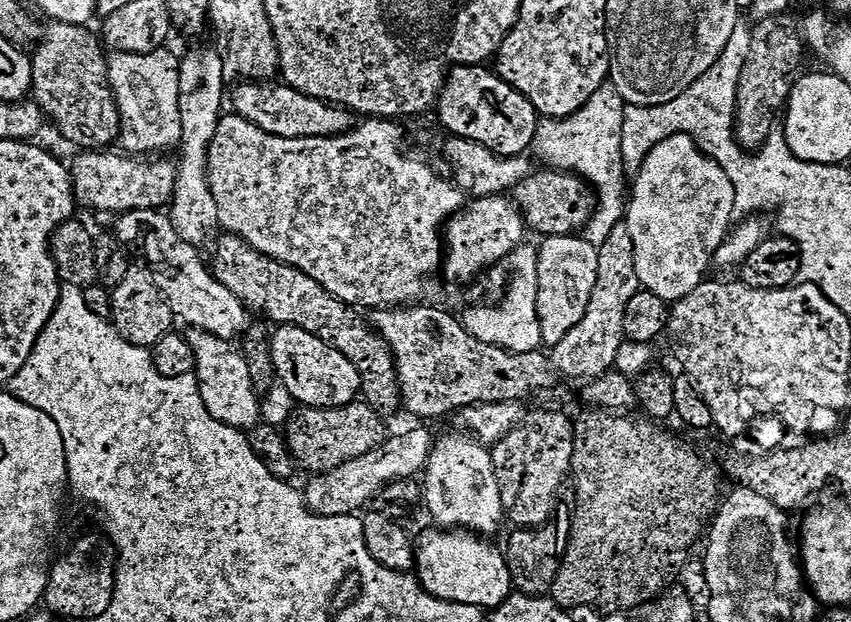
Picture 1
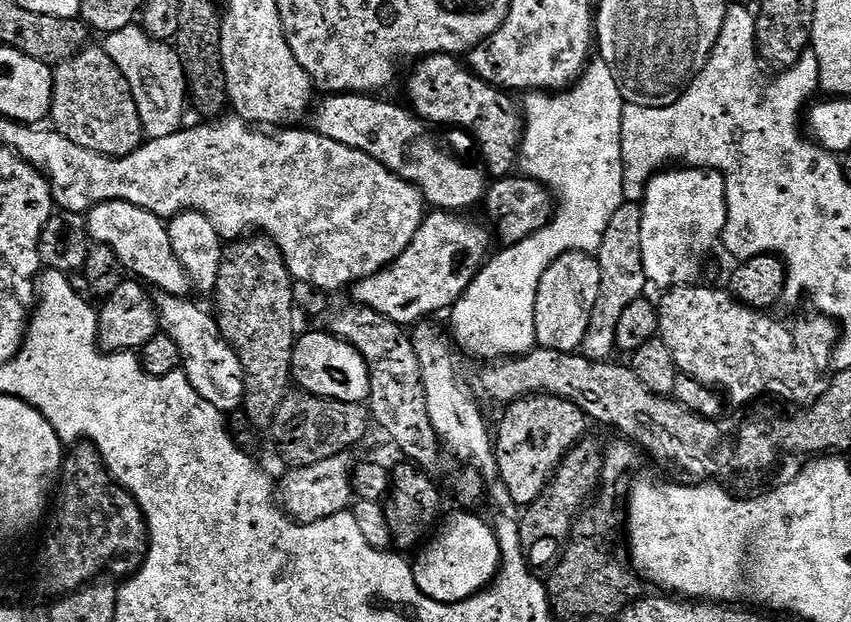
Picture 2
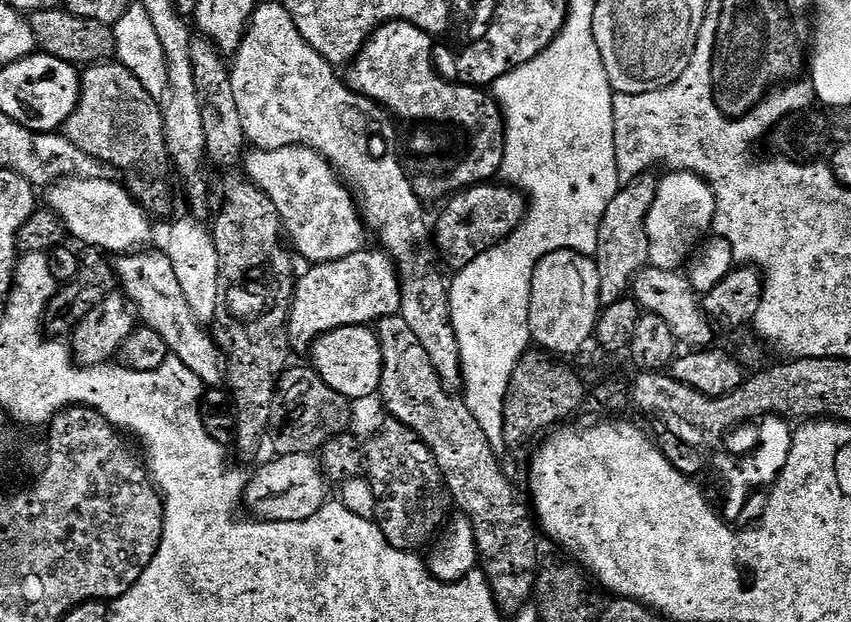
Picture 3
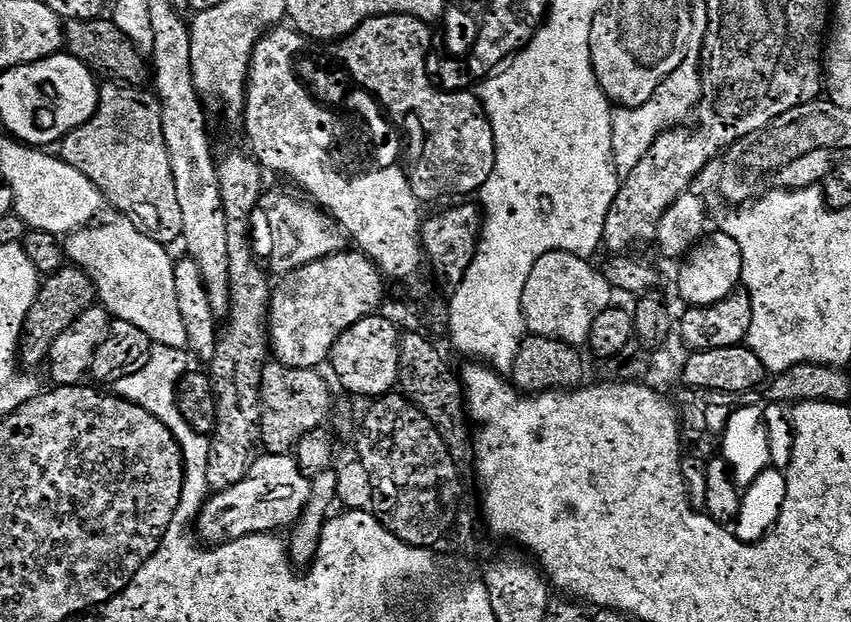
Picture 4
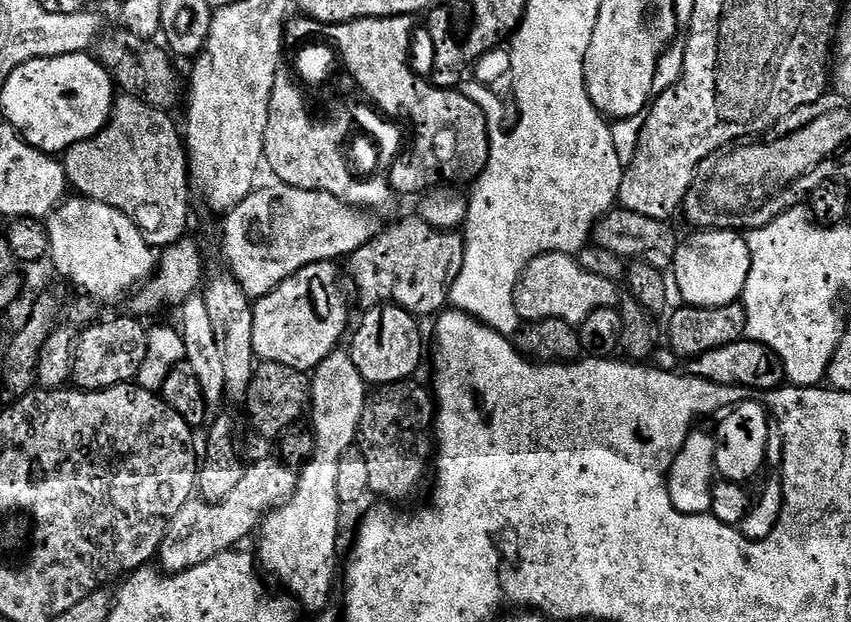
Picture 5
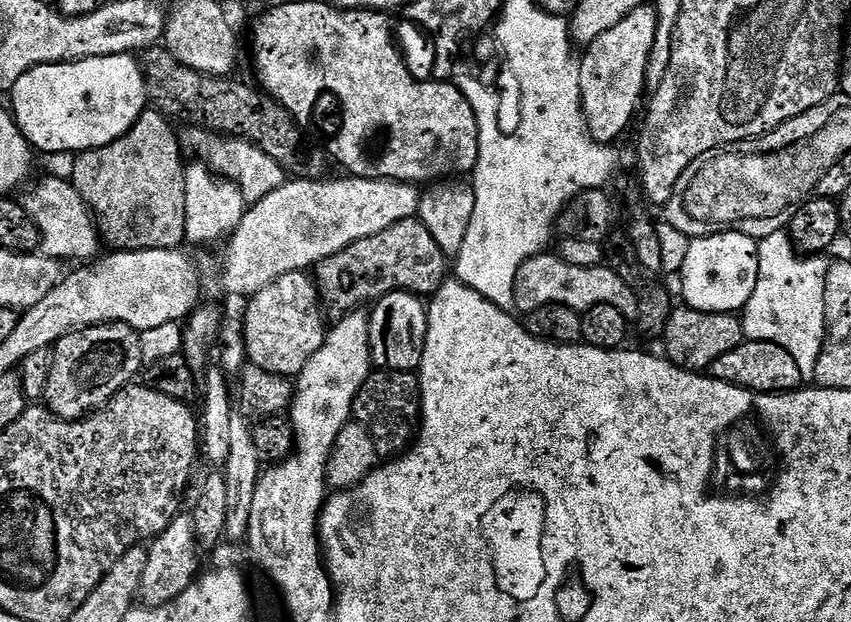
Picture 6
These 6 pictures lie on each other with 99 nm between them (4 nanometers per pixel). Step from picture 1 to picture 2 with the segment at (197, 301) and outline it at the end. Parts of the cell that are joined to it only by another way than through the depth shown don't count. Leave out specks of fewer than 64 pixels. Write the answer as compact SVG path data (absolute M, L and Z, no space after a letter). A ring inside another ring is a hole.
M102 202L95 204L86 213L88 234L98 245L103 246L111 255L116 255L121 265L139 278L145 285L159 290L169 296L187 297L190 281L186 270L177 260L171 249L168 225L161 217L152 212L142 210L138 206L130 206L130 202ZM105 244L105 245L102 245ZM153 284L153 285L152 285ZM156 287L156 288L155 288Z

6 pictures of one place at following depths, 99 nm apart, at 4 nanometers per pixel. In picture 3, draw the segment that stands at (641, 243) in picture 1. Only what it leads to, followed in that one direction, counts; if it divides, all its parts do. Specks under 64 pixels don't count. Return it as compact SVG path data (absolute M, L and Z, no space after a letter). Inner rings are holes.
M681 171L670 174L656 184L654 206L646 218L646 234L650 242L649 265L674 272L683 269L683 264L685 267L697 249L709 239L716 223L716 194L711 184L701 176Z

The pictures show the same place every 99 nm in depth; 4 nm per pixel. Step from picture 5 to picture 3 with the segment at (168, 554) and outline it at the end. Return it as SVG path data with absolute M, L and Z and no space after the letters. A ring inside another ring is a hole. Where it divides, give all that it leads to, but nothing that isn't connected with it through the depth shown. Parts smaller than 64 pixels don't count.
M311 454L275 457L249 479L244 506L253 519L261 521L305 521L321 511L327 503L327 479L320 462Z

